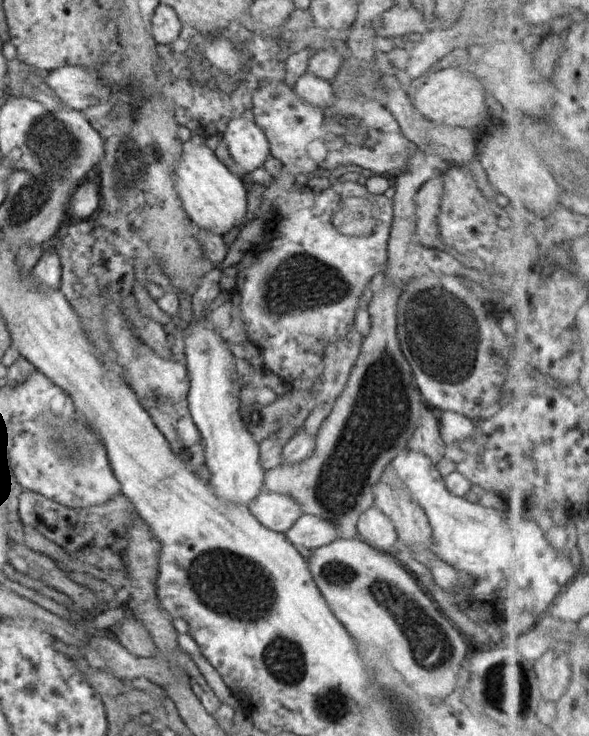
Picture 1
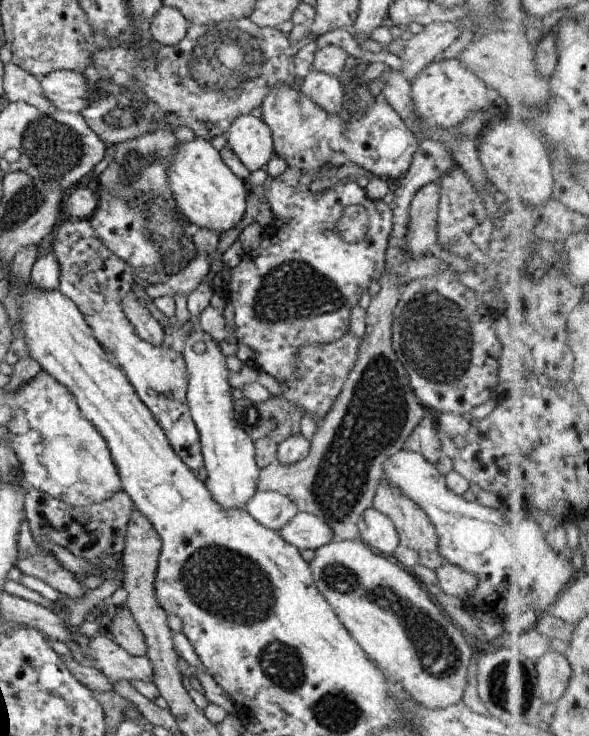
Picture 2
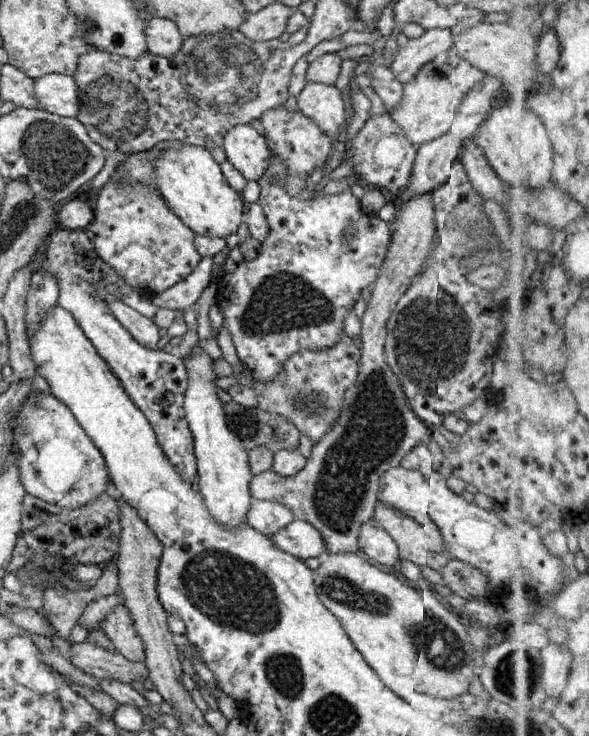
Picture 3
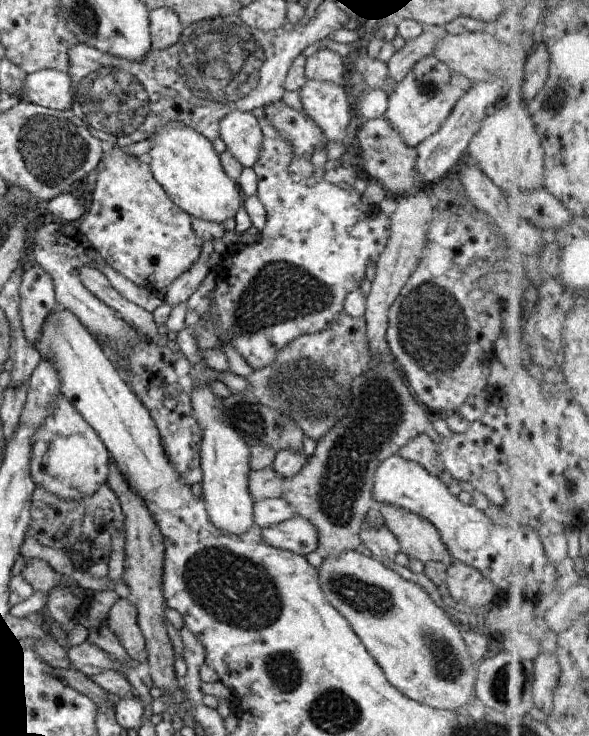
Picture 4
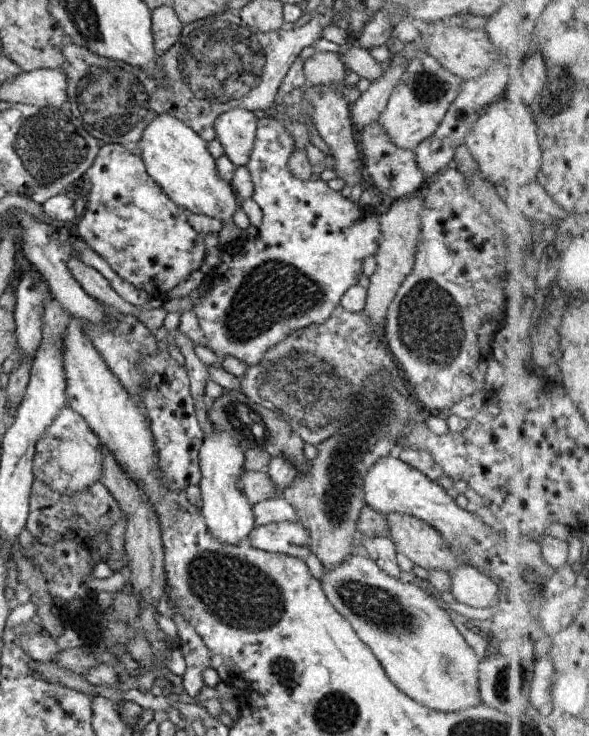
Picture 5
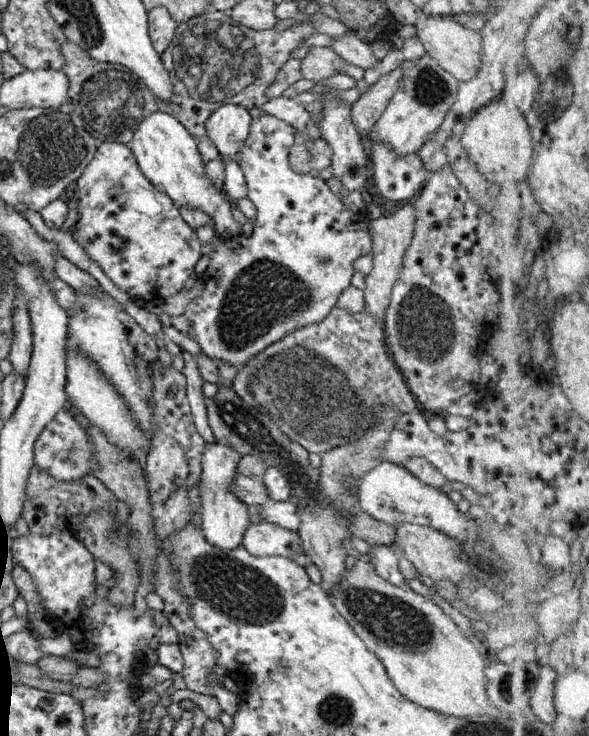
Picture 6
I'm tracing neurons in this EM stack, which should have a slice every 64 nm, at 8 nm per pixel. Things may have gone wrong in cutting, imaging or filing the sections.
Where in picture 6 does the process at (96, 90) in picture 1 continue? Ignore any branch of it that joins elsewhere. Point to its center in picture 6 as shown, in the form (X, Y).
(33, 89)

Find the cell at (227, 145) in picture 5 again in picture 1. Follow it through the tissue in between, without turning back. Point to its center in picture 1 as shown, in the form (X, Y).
(248, 146)

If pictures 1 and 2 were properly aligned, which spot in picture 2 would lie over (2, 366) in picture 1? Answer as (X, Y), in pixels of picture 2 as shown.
(6, 362)

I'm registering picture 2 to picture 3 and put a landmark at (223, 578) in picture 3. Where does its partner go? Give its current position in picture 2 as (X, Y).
(222, 573)

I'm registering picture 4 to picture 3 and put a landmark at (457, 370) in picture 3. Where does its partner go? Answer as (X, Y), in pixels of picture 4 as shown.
(459, 370)

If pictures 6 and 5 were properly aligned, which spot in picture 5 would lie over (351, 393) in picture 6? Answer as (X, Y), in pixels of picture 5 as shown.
(350, 387)

